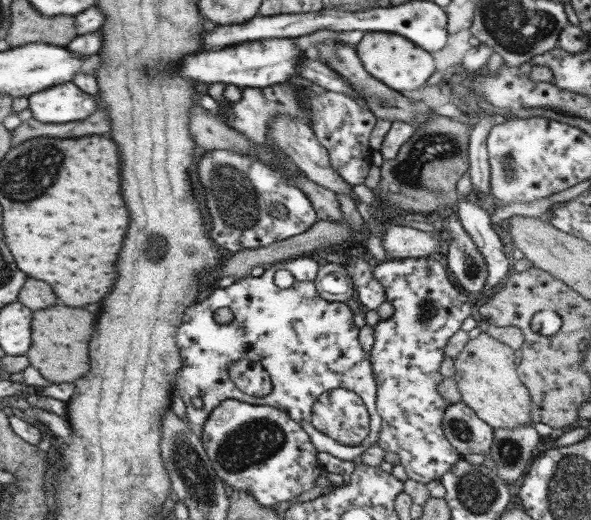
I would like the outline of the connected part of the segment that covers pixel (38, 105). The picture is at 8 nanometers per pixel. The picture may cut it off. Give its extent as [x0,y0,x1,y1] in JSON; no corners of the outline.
[27,82,97,123]

